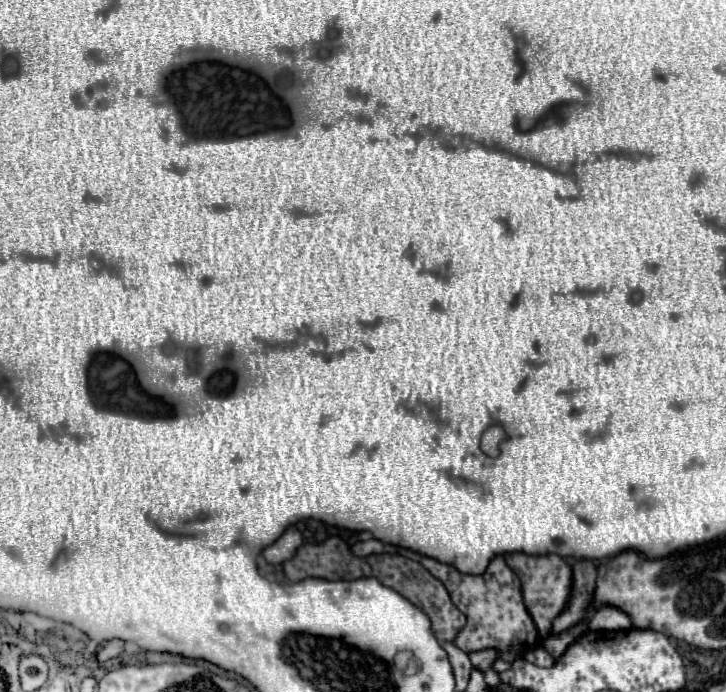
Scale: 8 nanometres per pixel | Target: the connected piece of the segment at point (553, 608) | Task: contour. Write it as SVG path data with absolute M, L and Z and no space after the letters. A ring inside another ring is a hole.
M508 553L504 555L508 567L520 577L522 581L522 593L524 593L524 603L538 627L540 639L544 639L550 633L554 617L564 609L568 595L570 595L570 579L572 579L572 569L570 565L558 557L558 555L524 555L524 553Z

